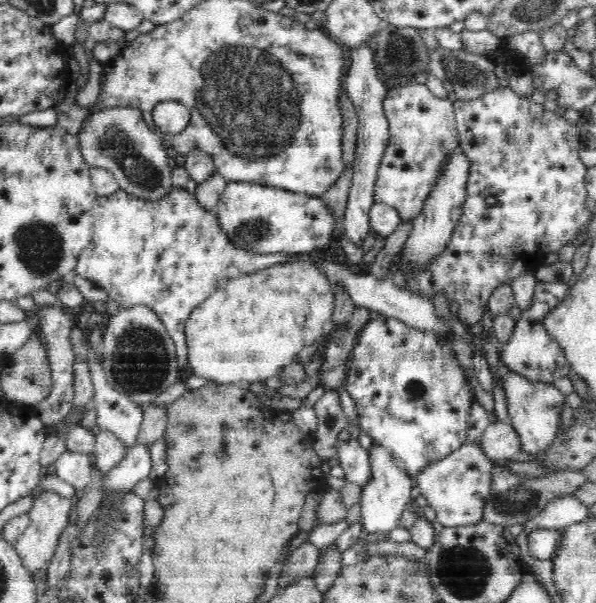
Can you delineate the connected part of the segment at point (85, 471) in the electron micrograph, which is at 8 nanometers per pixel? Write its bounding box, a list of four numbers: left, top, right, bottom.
[55,454,91,491]

